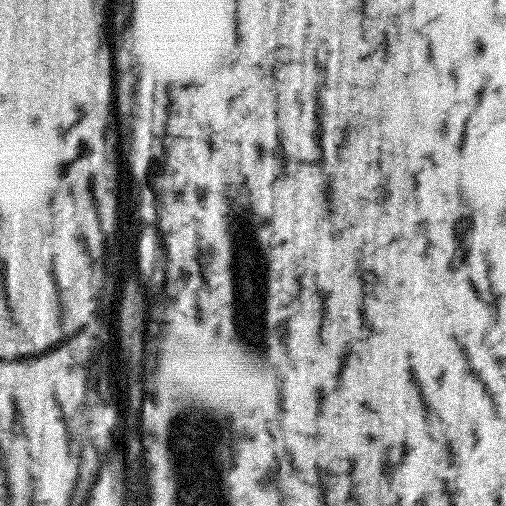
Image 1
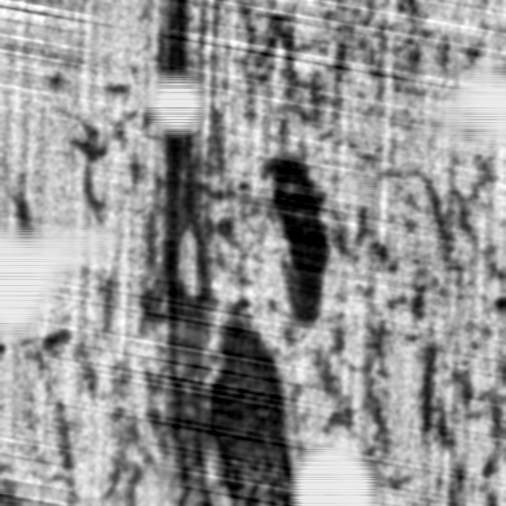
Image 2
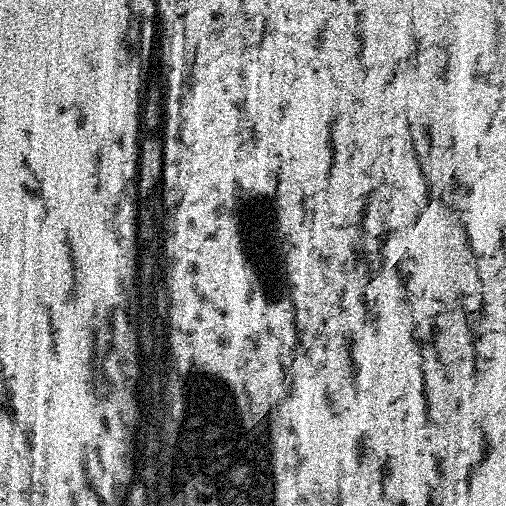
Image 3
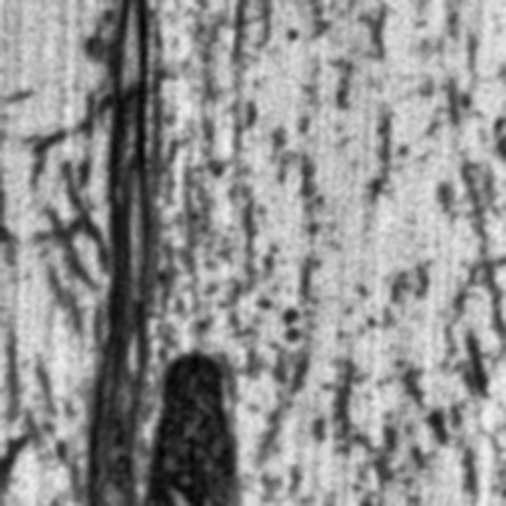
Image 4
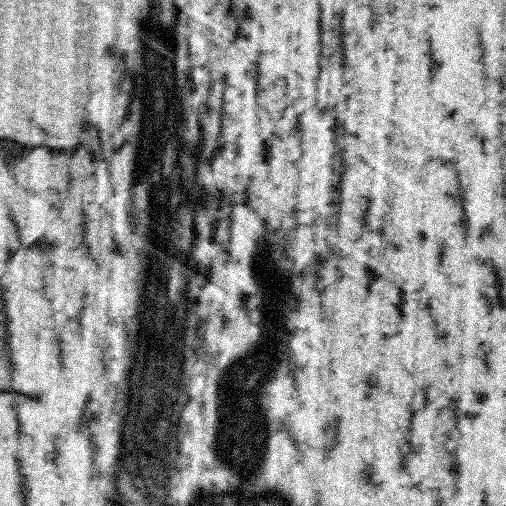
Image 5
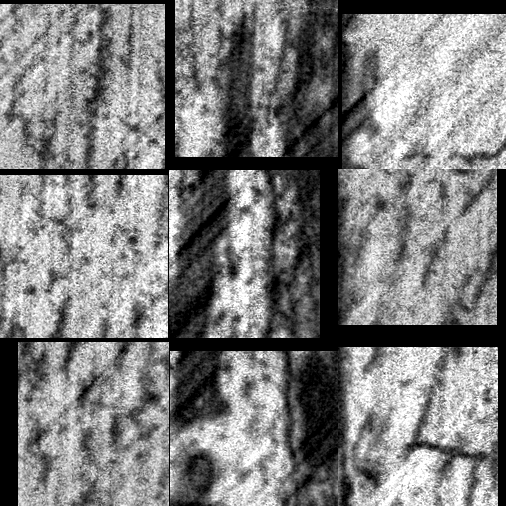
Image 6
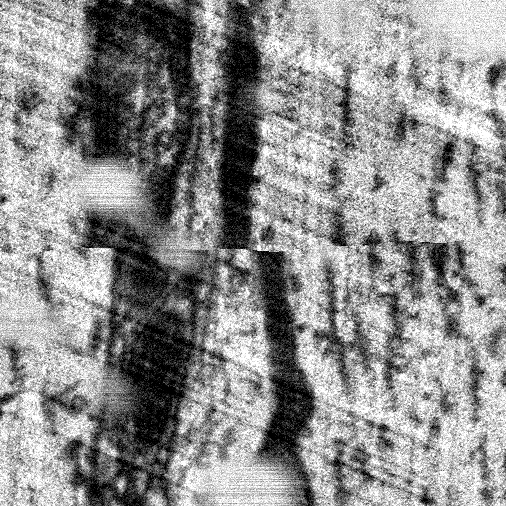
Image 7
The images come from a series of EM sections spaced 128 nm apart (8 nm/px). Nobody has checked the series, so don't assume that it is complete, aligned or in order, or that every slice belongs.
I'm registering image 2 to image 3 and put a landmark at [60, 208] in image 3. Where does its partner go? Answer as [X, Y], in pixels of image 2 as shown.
[93, 158]

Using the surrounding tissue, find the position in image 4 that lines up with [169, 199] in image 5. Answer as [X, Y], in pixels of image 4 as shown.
[123, 206]

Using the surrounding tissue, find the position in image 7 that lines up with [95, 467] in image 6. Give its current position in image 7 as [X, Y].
[387, 456]

